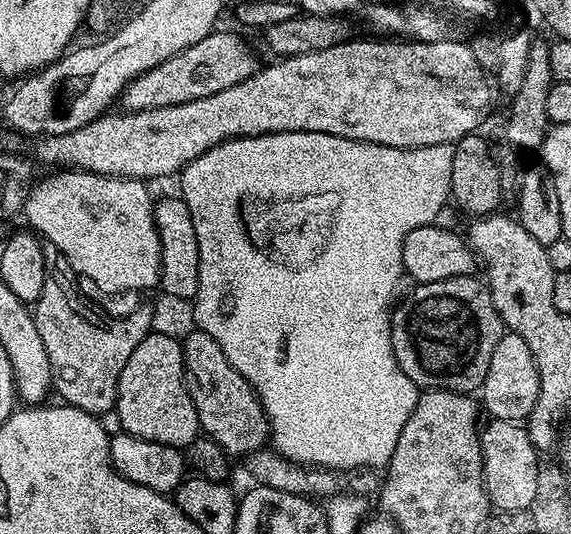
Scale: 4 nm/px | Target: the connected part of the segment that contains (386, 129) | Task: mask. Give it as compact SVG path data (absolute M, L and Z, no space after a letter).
M373 37L362 38L358 42L358 46L362 51L350 50L351 43L349 41L341 42L336 44L332 48L324 48L323 50L313 50L307 54L301 54L300 56L292 56L291 58L278 58L274 60L271 66L263 65L257 73L252 76L248 76L244 80L240 80L240 84L232 84L232 88L224 88L224 92L216 92L212 96L204 96L200 100L188 100L184 104L172 104L171 106L165 106L164 108L152 108L151 110L131 110L129 112L107 112L97 118L93 118L91 122L88 122L76 128L70 132L64 132L63 134L48 134L37 139L38 142L34 146L34 154L42 162L48 162L52 168L73 168L76 170L87 170L93 174L111 174L114 178L136 178L139 180L151 180L150 178L162 178L165 174L177 175L179 172L187 166L192 160L203 154L205 150L210 150L213 146L218 146L221 142L228 142L231 138L254 138L257 134L283 134L284 132L320 132L321 134L331 134L332 136L340 136L341 138L351 138L354 142L375 142L381 146L391 146L392 148L400 148L401 150L419 150L425 146L431 146L432 144L446 144L448 142L459 142L466 134L475 133L479 129L478 125L486 118L486 113L490 110L490 90L492 91L492 82L488 77L485 70L480 68L480 64L476 64L476 56L472 56L472 48L462 40L447 40L445 42L416 42L413 40L398 40L394 46L394 50L390 50L387 54L369 54L368 51L373 48L375 39Z

